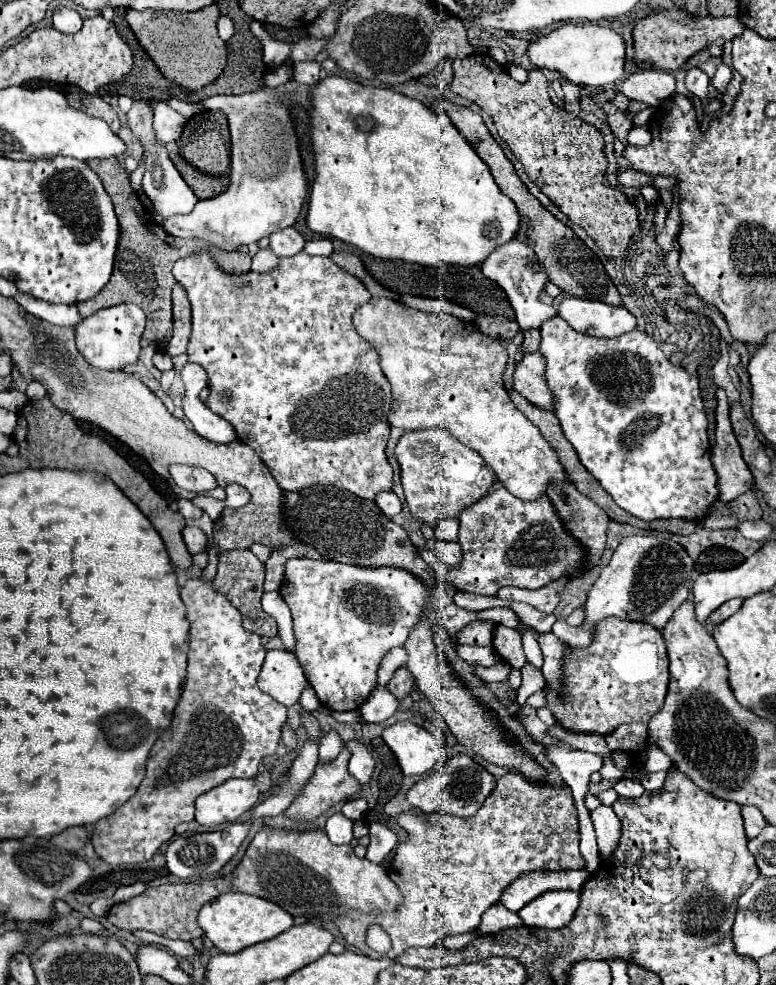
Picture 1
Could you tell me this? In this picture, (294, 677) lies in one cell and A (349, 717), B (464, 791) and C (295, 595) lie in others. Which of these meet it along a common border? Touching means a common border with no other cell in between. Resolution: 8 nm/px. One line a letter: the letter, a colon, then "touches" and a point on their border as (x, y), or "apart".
A: apart
B: apart
C: touches (301, 667)

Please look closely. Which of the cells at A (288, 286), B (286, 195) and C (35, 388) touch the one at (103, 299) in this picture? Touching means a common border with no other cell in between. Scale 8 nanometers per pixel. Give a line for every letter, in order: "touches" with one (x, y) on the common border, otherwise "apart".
A: touches (212, 258)
B: touches (199, 239)
C: apart

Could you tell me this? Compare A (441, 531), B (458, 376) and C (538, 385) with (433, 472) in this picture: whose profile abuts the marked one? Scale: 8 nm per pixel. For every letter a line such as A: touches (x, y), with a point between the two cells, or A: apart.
A: touches (447, 517)
B: touches (462, 444)
C: apart

